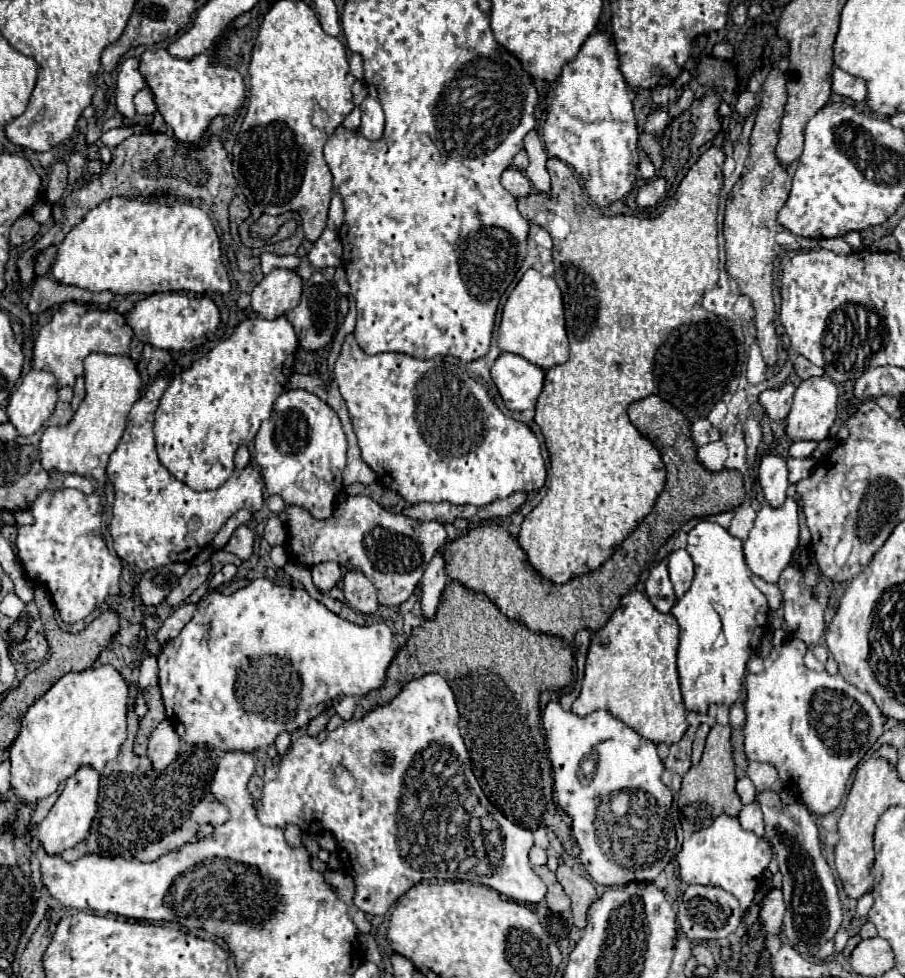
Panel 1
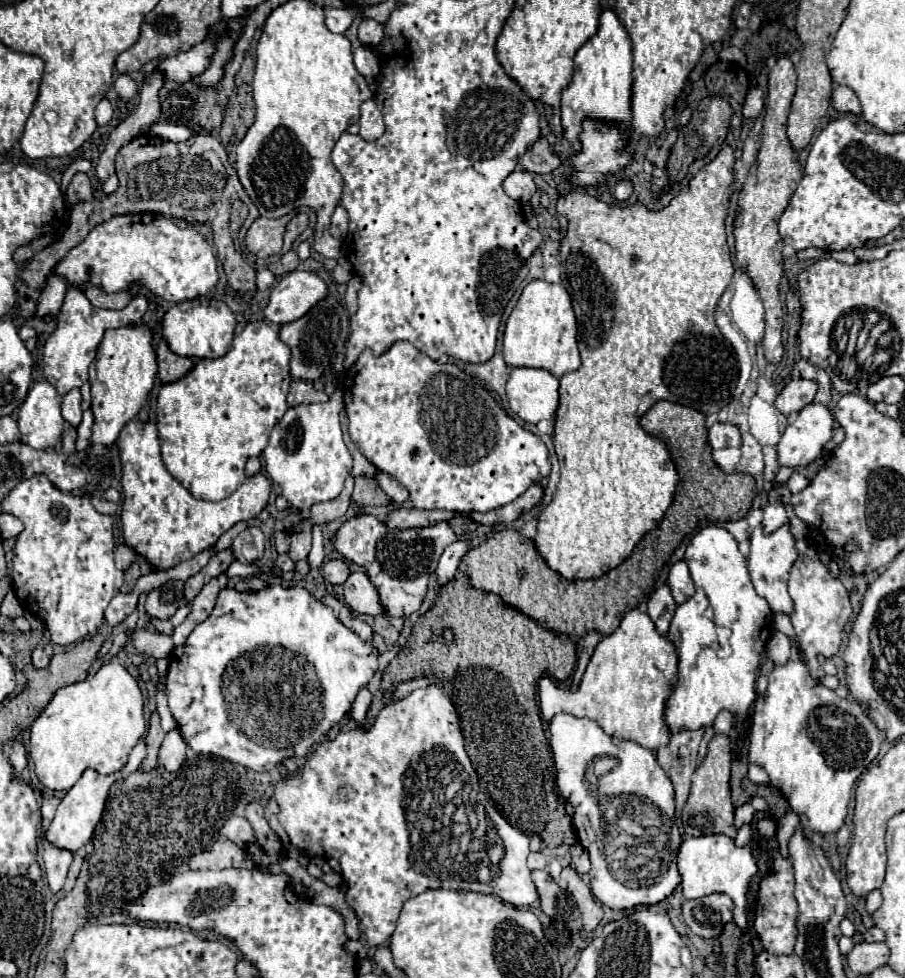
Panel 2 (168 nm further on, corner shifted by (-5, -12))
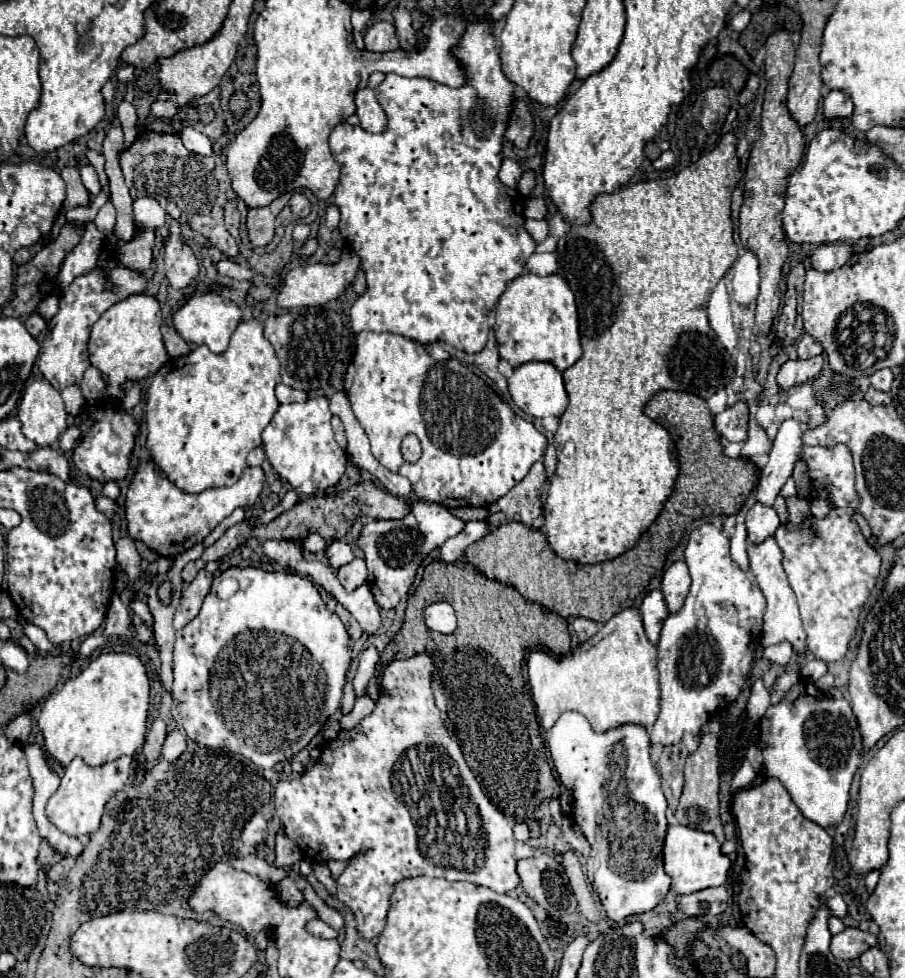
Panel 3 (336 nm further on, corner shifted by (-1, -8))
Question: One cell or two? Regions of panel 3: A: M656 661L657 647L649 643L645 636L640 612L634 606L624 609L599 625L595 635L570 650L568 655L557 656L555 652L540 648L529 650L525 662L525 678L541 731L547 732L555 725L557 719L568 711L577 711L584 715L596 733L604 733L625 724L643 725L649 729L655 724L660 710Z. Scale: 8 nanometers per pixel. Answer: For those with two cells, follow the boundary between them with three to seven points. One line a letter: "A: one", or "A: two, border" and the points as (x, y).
A: one

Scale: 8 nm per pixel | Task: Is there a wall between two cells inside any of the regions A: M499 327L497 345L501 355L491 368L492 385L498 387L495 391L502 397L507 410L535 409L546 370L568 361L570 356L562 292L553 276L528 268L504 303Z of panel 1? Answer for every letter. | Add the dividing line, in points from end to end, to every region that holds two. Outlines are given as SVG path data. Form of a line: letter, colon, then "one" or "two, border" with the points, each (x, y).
A: two, border (501, 352), (507, 351), (519, 354), (545, 370)

